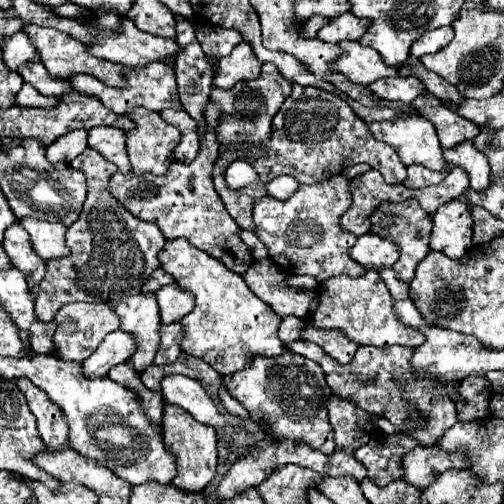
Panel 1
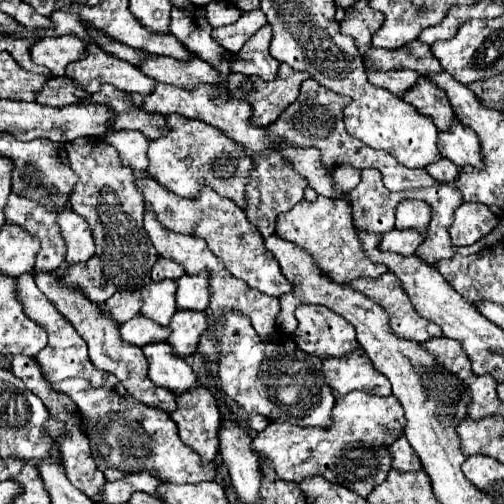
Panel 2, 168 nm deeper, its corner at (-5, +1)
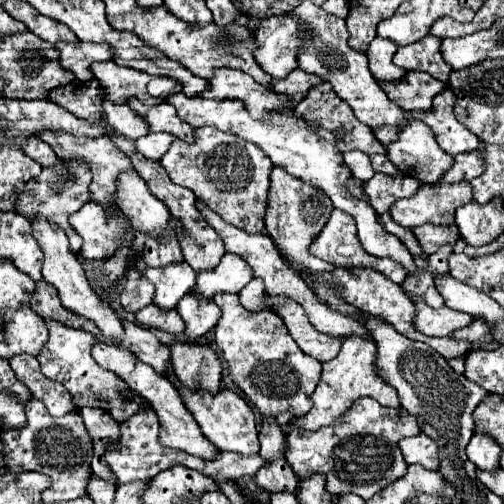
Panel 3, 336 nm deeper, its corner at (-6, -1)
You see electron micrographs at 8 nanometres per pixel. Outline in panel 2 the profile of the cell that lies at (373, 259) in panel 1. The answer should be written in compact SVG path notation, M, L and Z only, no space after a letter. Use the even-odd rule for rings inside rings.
M391 230L385 232L379 240L379 248L385 252L395 252L401 256L409 256L415 254L417 246L423 242L419 232L413 230Z

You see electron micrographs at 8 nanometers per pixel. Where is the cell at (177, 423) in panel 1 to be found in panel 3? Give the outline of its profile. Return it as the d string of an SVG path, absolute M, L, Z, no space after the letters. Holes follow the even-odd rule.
M172 342L168 346L174 374L180 378L180 382L184 382L188 390L220 390L222 364L214 348L190 342Z

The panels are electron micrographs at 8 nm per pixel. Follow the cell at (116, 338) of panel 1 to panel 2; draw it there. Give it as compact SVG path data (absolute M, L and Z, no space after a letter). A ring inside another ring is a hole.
M137 314L129 322L121 324L119 332L121 332L121 340L125 340L127 344L137 344L139 348L143 348L145 344L161 342L161 340L165 340L165 336L169 336L169 328L161 328L159 324L153 324L153 320L145 318L141 314Z

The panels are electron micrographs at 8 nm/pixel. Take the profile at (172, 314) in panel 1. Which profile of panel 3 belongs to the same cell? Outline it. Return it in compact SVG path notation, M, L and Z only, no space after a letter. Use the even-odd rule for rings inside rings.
M226 252L212 272L198 274L196 292L202 298L214 298L216 292L240 292L252 278L254 272L242 258Z

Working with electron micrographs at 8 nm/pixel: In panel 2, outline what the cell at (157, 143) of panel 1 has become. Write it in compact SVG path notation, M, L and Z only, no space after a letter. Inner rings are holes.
M179 114L167 116L167 128L165 136L149 140L147 174L177 196L195 196L201 184L209 184L215 192L235 200L243 208L243 188L249 178L251 160L243 152L237 152L237 142L205 122L189 120Z

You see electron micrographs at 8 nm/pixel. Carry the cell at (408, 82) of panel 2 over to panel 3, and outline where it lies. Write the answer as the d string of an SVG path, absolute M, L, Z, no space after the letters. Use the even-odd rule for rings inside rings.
M374 38L366 56L368 56L368 62L370 62L370 70L372 70L372 76L376 80L390 80L394 82L396 78L402 78L406 72L398 66L394 66L392 62L392 56L394 52L398 50L398 46L392 42L392 40L386 40L386 38Z

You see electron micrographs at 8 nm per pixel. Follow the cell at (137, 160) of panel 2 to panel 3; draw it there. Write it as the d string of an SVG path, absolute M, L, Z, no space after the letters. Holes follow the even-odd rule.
M152 132L152 134L144 136L144 138L138 138L138 140L136 140L136 146L138 146L138 150L140 150L146 158L150 158L150 160L160 160L160 158L168 152L168 148L170 148L170 144L172 144L174 140L176 140L176 138L174 138L172 134Z

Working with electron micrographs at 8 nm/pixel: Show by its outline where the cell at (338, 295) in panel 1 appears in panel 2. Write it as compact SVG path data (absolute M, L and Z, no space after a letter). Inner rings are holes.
M391 272L379 278L357 278L347 282L347 286L385 308L385 312L389 314L389 326L399 338L425 342L441 336L441 328L437 328L437 324L413 312L409 298L405 296L405 292L401 292L401 284L397 284L397 276L393 276Z

